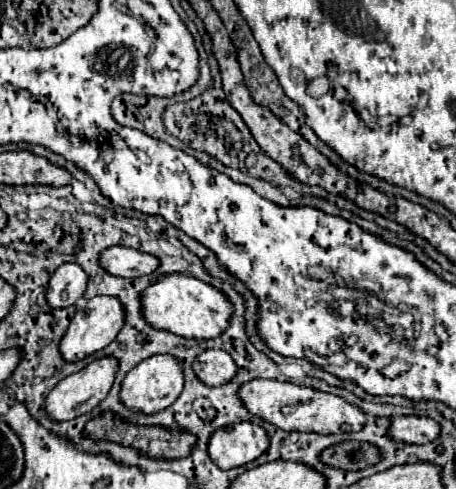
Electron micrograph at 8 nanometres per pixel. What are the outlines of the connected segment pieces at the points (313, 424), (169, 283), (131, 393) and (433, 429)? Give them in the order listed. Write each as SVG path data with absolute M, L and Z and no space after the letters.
M253 379L239 387L237 391L241 403L247 407L249 413L261 417L263 421L283 429L283 431L305 431L305 433L351 433L361 431L367 417L355 405L345 403L341 397L323 393L317 389L293 385L287 381L273 381L273 379Z
M181 273L163 275L141 293L141 313L147 325L185 339L213 339L221 335L221 331L229 325L229 311L233 311L233 305L221 291Z
M153 355L145 361L141 361L137 367L133 367L123 383L121 383L121 391L119 391L119 399L121 403L131 409L131 411L141 411L145 415L153 415L163 411L165 407L169 407L183 391L183 375L181 375L181 367L177 363L177 359L173 359L171 355Z
M415 415L395 417L395 419L391 419L387 433L397 443L425 445L425 443L431 443L433 439L437 439L439 425L427 417L415 417Z

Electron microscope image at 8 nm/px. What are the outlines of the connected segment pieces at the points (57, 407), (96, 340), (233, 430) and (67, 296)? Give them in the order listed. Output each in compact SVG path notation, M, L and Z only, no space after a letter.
M97 359L89 363L87 367L83 367L79 373L65 377L61 383L55 385L55 389L45 399L47 415L55 421L69 421L69 419L75 419L79 415L93 411L109 393L115 371L117 371L117 359Z
M93 297L85 303L83 309L79 309L67 329L67 333L63 335L61 343L59 343L59 353L65 361L81 361L83 357L89 357L101 349L105 349L115 337L117 331L121 331L121 323L123 323L125 311L121 307L121 303L117 303L117 299L113 297Z
M235 423L233 427L217 429L209 443L207 455L219 469L241 467L255 461L269 447L267 433L253 423Z
M75 263L61 265L49 279L47 285L47 303L53 309L65 309L77 303L83 297L87 287L87 275Z

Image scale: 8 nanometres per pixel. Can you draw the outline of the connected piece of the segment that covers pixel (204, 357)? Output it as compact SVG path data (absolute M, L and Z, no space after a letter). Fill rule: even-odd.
M205 349L195 361L193 371L199 381L205 385L223 385L237 373L237 365L233 363L231 355L221 349Z

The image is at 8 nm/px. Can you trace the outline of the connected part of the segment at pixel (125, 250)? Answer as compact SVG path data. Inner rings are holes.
M107 247L99 255L99 265L115 277L141 277L157 269L159 261L153 255L129 247Z

